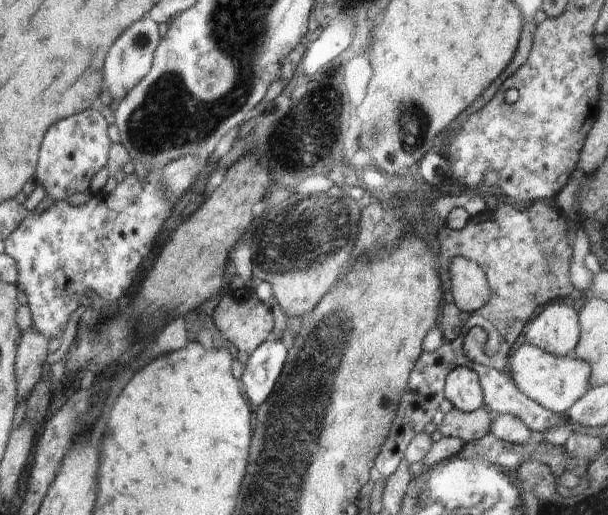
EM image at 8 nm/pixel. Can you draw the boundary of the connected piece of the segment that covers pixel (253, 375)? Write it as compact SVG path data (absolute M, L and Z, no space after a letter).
M272 338L245 361L241 382L245 385L245 393L254 407L264 403L271 395L283 371L287 355L288 344Z

